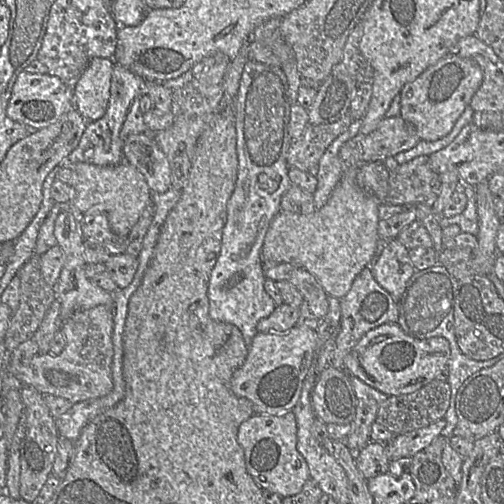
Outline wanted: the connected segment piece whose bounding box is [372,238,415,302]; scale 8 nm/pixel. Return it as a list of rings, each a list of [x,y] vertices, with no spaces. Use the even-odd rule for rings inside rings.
[[[396,238],[389,240],[373,267],[375,280],[397,302],[415,272],[409,250]]]

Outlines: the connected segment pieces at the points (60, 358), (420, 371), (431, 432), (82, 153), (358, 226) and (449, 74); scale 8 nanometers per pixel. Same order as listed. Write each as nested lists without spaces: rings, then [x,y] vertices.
[[[107,305],[76,311],[61,324],[66,341],[61,353],[39,353],[21,366],[11,365],[9,355],[5,372],[11,373],[20,385],[30,386],[42,395],[63,397],[73,404],[104,397],[113,389],[113,322],[112,307]]]
[[[385,323],[368,331],[344,359],[344,368],[380,392],[391,396],[412,393],[446,367],[450,357],[447,339],[437,336],[416,339],[408,336],[397,323]]]
[[[441,418],[426,427],[395,435],[387,443],[387,455],[390,461],[402,457],[412,458],[417,452],[427,447],[435,437],[440,435],[445,425],[445,418]]]
[[[115,64],[112,73],[110,100],[105,115],[94,121],[88,121],[87,127],[80,138],[78,146],[69,154],[67,165],[78,162],[95,164],[98,166],[116,165],[123,161],[124,141],[120,138],[120,130],[126,119],[129,108],[146,81],[129,69]]]
[[[346,164],[338,185],[326,204],[308,215],[282,211],[271,221],[261,250],[261,261],[289,263],[310,272],[320,283],[328,296],[343,298],[350,290],[355,277],[365,268],[374,256],[379,240],[378,207],[381,204],[375,196],[365,192],[356,182],[361,165]]]
[[[446,55],[402,88],[400,116],[415,128],[420,140],[436,141],[451,132],[482,81],[483,71],[477,62]]]

